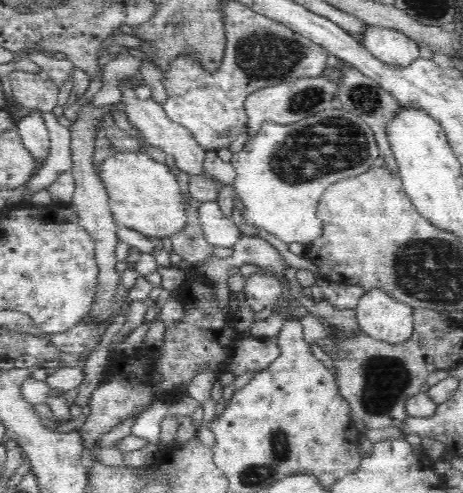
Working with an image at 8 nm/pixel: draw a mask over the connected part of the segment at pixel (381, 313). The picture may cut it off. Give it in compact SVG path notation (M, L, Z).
M381 288L366 290L354 308L359 327L376 340L403 344L414 332L414 308L393 299Z

